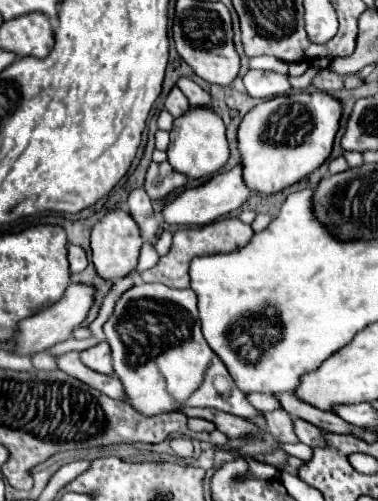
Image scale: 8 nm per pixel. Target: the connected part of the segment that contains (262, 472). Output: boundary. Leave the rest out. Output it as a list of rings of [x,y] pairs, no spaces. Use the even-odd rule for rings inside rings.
[[[246,458],[246,462],[248,462],[248,470],[250,470],[250,464],[252,464],[252,478],[270,480],[270,478],[278,478],[278,476],[280,476],[280,470],[276,470],[274,466],[260,464],[260,462],[256,462],[254,458]]]

